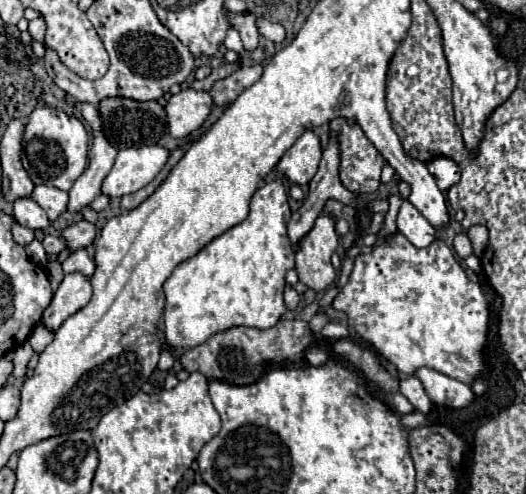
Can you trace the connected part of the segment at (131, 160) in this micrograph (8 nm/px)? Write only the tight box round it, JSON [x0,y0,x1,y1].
[101,146,169,196]

